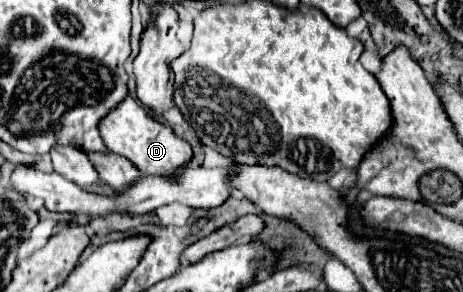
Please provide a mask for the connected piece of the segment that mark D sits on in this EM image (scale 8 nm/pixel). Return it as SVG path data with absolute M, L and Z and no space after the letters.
M130 95L100 119L98 129L106 149L130 159L144 175L170 175L174 169L184 167L192 157L190 145L184 139L176 137L172 129L156 123Z

